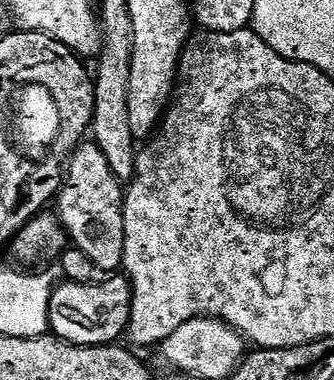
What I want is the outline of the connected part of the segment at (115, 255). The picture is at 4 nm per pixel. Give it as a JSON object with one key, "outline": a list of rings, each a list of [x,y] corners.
{"outline":[[[95,142],[81,143],[66,165],[64,179],[55,197],[55,207],[68,239],[101,273],[112,274],[124,262],[124,197],[125,185],[110,170],[106,154]]]}

